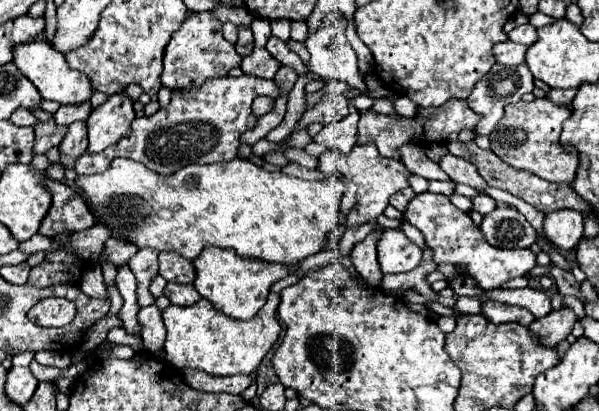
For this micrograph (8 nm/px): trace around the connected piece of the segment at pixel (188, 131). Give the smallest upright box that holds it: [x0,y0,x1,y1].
[77,76,281,174]

